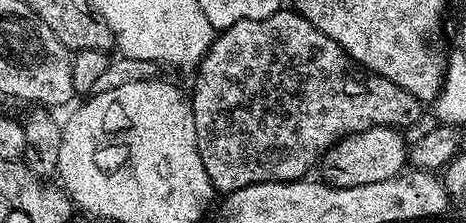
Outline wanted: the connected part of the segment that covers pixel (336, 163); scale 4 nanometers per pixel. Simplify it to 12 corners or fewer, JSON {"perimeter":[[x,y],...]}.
{"perimeter":[[376,126],[333,143],[319,159],[328,185],[395,178],[407,138]]}

